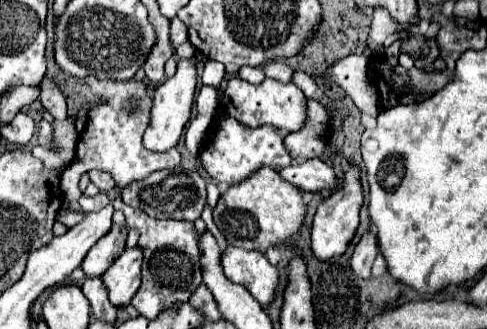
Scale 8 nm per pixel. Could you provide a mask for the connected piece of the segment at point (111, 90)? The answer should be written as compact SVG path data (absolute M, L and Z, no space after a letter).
M86 78L84 80L92 94L96 96L106 96L106 102L96 106L96 110L92 110L92 114L88 116L86 128L80 134L78 146L76 146L76 158L74 162L68 166L60 188L64 190L64 196L68 202L78 200L78 176L90 170L102 170L112 174L114 182L118 188L124 188L128 182L132 180L140 180L146 178L148 174L152 174L154 170L162 170L162 168L178 168L180 166L180 152L176 148L168 150L168 152L152 152L148 148L144 148L142 144L142 136L144 130L150 122L150 104L152 98L146 92L146 86L142 82L108 82L108 80L96 80L96 78Z

